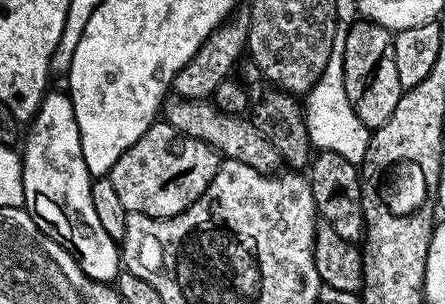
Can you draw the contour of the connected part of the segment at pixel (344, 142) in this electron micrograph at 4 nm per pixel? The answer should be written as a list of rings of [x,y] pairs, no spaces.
[[[338,31],[333,35],[333,50],[331,59],[319,79],[307,94],[304,102],[305,126],[309,132],[309,144],[314,150],[327,153],[338,153],[343,159],[360,163],[365,159],[369,146],[371,130],[355,115],[351,103],[347,99],[347,91],[343,83],[343,43],[344,32]]]

